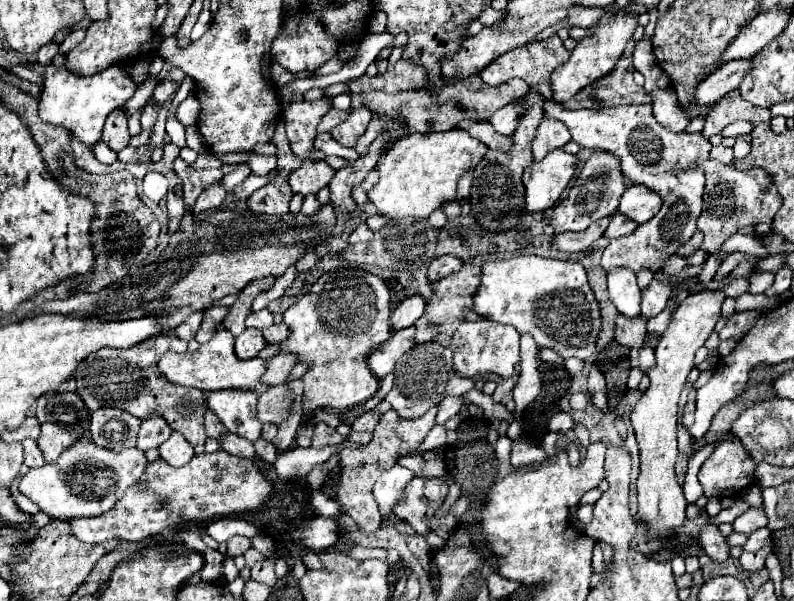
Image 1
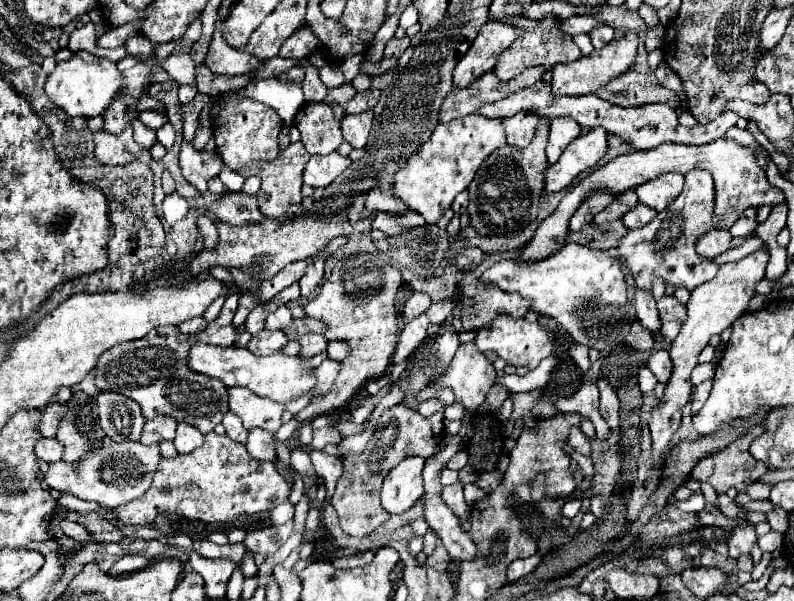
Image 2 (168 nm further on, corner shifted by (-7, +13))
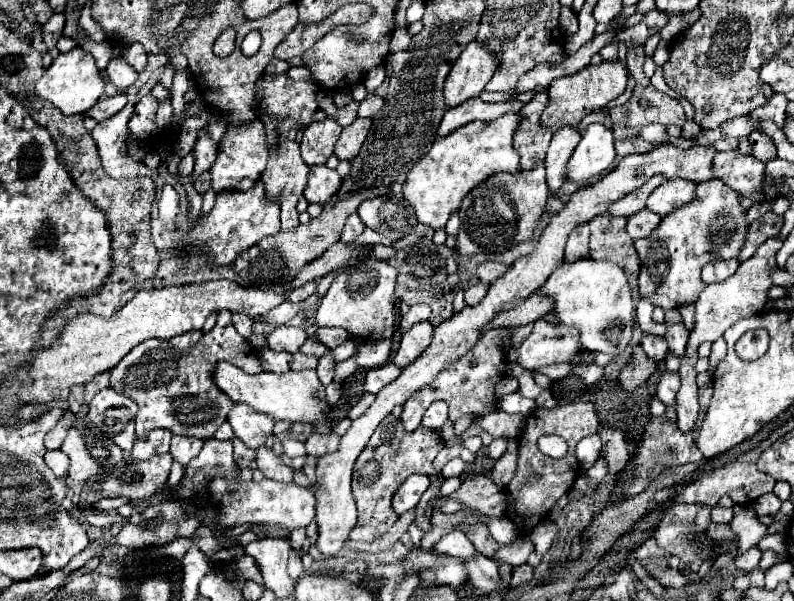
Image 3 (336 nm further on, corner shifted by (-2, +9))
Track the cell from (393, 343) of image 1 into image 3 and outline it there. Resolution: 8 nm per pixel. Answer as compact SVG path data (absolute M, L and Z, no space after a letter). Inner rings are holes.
M418 322L414 324L400 342L398 352L394 354L394 364L406 368L408 364L412 364L432 342L432 334L434 334L434 326L430 322Z

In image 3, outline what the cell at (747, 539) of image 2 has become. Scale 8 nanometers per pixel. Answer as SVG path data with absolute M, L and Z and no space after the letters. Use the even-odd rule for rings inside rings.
M750 548L748 552L740 554L734 564L736 564L736 568L738 568L740 572L750 574L750 572L754 572L754 570L760 566L760 558L762 558L762 552L760 552L758 548Z

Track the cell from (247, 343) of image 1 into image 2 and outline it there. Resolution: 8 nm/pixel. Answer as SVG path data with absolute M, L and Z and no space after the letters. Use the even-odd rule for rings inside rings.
M265 328L265 330L261 330L259 334L251 336L247 348L249 348L253 354L273 354L273 352L283 350L285 344L287 344L287 336L285 336L281 330L273 332L273 330L267 330L267 328Z

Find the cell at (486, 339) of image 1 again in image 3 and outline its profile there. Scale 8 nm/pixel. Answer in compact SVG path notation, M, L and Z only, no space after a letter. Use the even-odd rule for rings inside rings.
M546 320L534 322L532 334L518 350L518 364L528 370L538 370L548 364L572 362L582 350L578 330L566 324L550 324Z

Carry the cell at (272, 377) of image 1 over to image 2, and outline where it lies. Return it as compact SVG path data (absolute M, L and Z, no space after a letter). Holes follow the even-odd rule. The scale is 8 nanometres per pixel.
M303 334L297 338L297 342L301 346L299 356L303 356L303 358L311 358L311 356L327 350L327 340L321 334Z

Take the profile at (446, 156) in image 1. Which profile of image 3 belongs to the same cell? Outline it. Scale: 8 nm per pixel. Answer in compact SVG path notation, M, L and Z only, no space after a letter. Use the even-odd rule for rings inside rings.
M504 114L492 122L470 122L446 138L438 138L430 152L408 172L404 184L404 198L414 206L416 218L434 230L446 226L452 212L458 212L464 196L496 174L518 174L520 156L514 150L514 132L520 124L520 114Z

